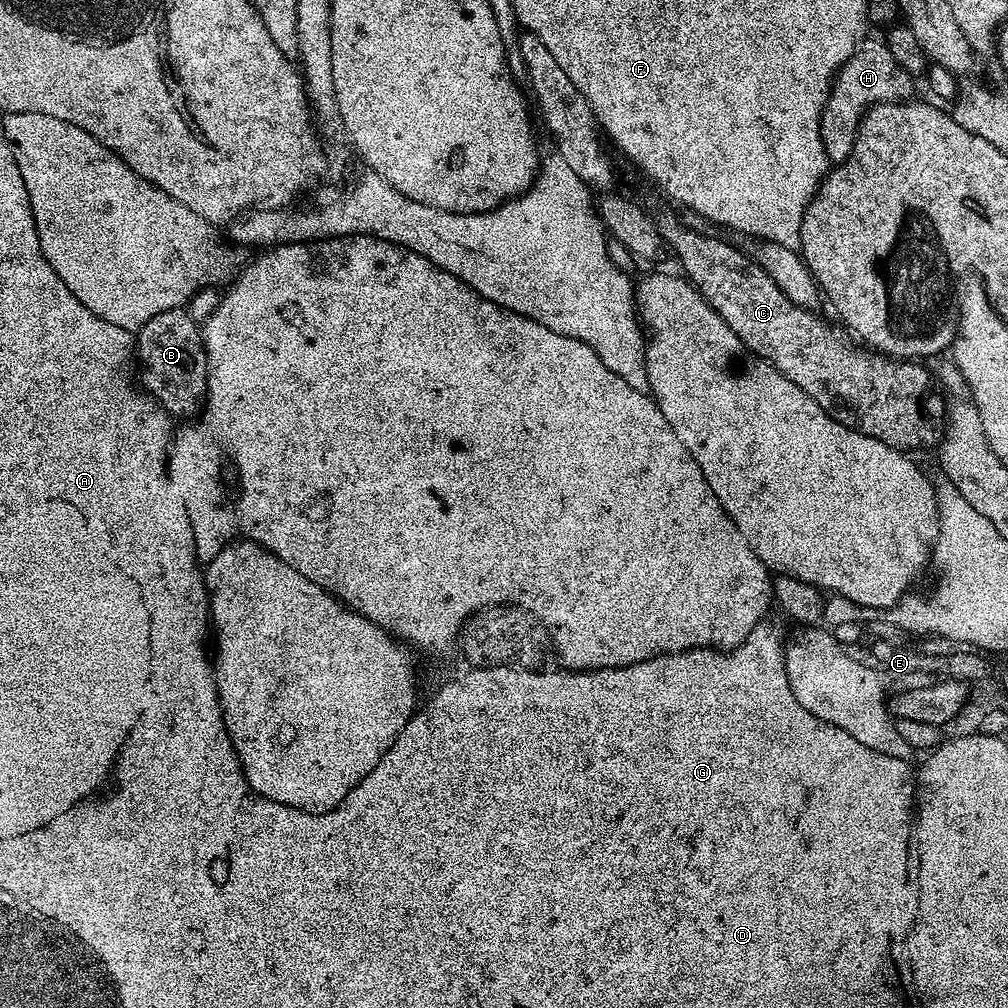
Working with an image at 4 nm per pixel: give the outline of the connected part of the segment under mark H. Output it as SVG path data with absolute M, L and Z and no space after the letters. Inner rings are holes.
M883 39L860 41L855 54L843 64L832 82L832 90L828 93L826 106L820 119L820 137L829 161L833 165L841 164L854 150L856 135L864 113L874 104L894 104L904 102L913 95L914 78L898 62L894 62L894 54L890 54L887 43Z

